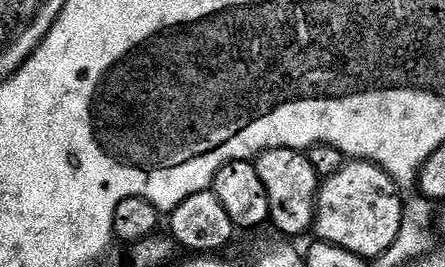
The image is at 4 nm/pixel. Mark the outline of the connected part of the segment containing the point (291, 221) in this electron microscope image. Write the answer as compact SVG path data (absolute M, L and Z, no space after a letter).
M279 147L263 151L254 159L258 177L262 177L262 185L266 187L266 197L270 197L271 226L276 226L284 237L300 235L303 231L311 232L314 227L318 178L315 165L306 156L304 151Z

